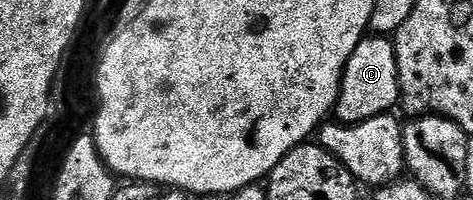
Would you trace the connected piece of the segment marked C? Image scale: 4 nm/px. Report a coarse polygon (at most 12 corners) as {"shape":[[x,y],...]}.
{"shape":[[363,37],[341,73],[335,119],[398,106],[397,51]]}

